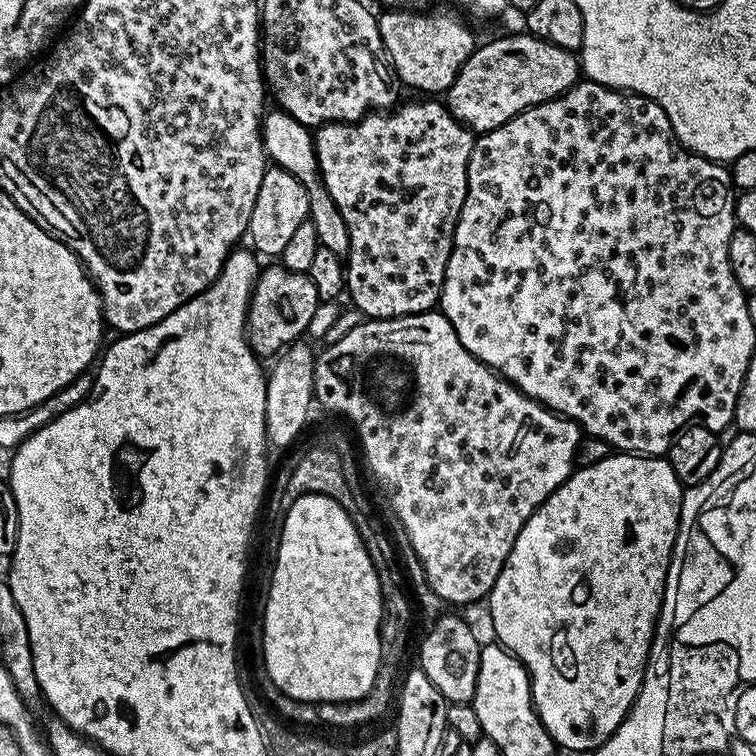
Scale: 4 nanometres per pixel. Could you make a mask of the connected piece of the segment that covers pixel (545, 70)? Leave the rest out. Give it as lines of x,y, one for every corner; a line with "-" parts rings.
531,34
524,36
500,36
489,44
481,43
472,51
470,58
458,70
454,82
446,93
446,107
459,124
476,134
483,134
502,126
522,110
538,106
547,100
561,96
563,92
574,87
581,79
582,69
579,59
565,48
554,46

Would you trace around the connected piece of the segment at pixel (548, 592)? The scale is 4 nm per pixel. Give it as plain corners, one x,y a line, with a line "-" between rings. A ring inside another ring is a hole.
610,454
602,462
594,462
594,466
577,467
568,481
558,486
558,490
554,490
554,494
543,500
534,510
534,514
530,514
526,526
522,526
506,558
502,574
498,574
491,592
486,597
488,612
492,615
492,628
496,631
495,639
512,655
517,656
527,668
528,677
532,680
532,701
536,712
561,749
591,753
605,744
614,734
614,730
618,730
618,726
628,717
628,712
640,693
644,669
648,666
648,653
652,650
652,634
660,618
660,604
664,601
664,584
668,580
674,549
678,544
678,533
682,528
680,491
681,482
664,458
639,454

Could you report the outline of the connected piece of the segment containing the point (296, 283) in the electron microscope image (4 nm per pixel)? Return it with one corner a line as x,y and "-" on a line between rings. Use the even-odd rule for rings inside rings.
276,262
273,268
259,273
252,286
252,297
248,303
248,345
257,357
275,357
290,344
297,343
300,336
312,324
316,316
316,307
322,304
314,282
306,272
295,272

